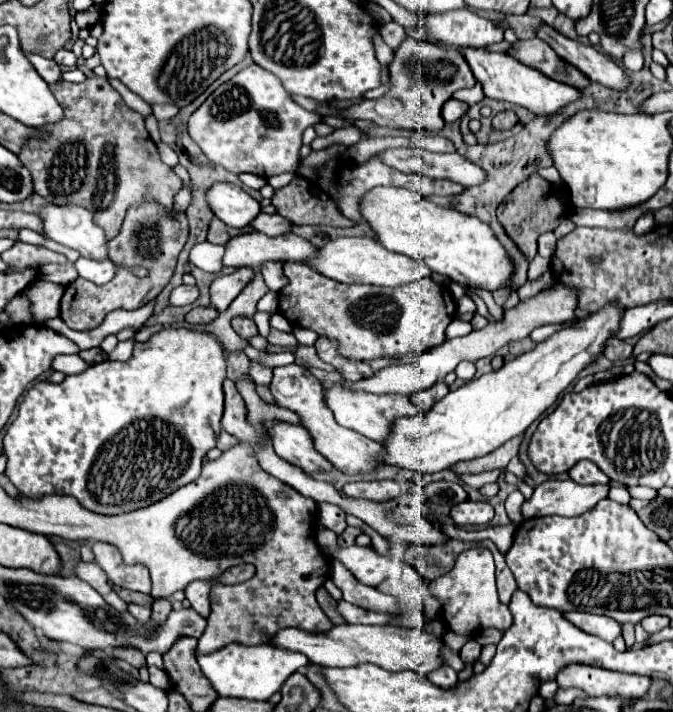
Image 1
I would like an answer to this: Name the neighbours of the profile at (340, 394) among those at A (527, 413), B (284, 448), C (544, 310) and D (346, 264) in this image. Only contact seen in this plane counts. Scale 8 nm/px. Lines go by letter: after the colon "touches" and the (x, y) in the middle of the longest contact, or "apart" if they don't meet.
A: touches (395, 420)
B: apart
C: touches (375, 393)
D: apart

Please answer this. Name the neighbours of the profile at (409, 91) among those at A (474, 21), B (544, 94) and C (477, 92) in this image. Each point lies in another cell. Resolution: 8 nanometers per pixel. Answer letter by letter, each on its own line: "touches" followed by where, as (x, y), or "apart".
A: touches (417, 39)
B: touches (470, 67)
C: touches (464, 88)

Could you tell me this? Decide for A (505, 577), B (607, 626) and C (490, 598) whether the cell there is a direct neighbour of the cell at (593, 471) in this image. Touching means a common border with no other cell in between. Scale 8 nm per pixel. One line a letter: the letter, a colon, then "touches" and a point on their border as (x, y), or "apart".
A: apart
B: apart
C: apart

